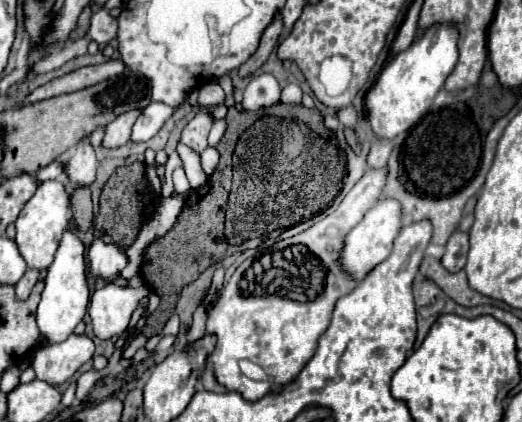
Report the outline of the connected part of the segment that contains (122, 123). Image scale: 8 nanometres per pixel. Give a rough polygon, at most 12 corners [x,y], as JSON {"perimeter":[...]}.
{"perimeter":[[138,110],[118,116],[106,126],[102,146],[124,146],[130,140]]}

